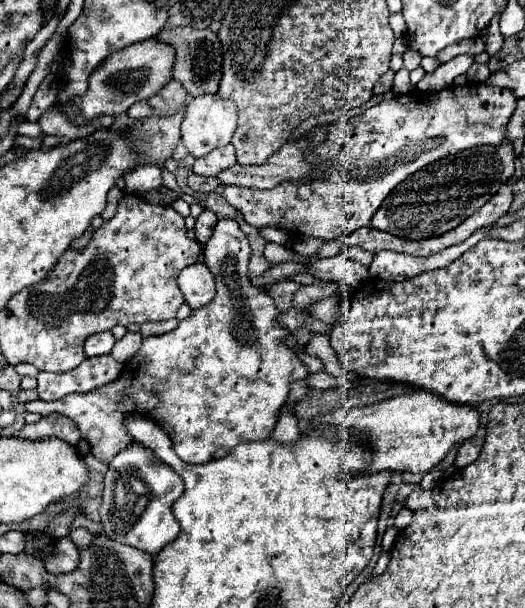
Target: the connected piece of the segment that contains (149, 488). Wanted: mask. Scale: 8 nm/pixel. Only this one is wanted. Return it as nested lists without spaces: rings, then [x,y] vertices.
[[[136,442],[136,448],[128,448],[128,452],[120,452],[112,460],[104,478],[100,518],[108,538],[156,556],[164,546],[174,542],[180,532],[172,504],[182,496],[184,484],[168,464],[160,460],[156,464],[148,464],[152,458],[156,458],[156,454]]]

